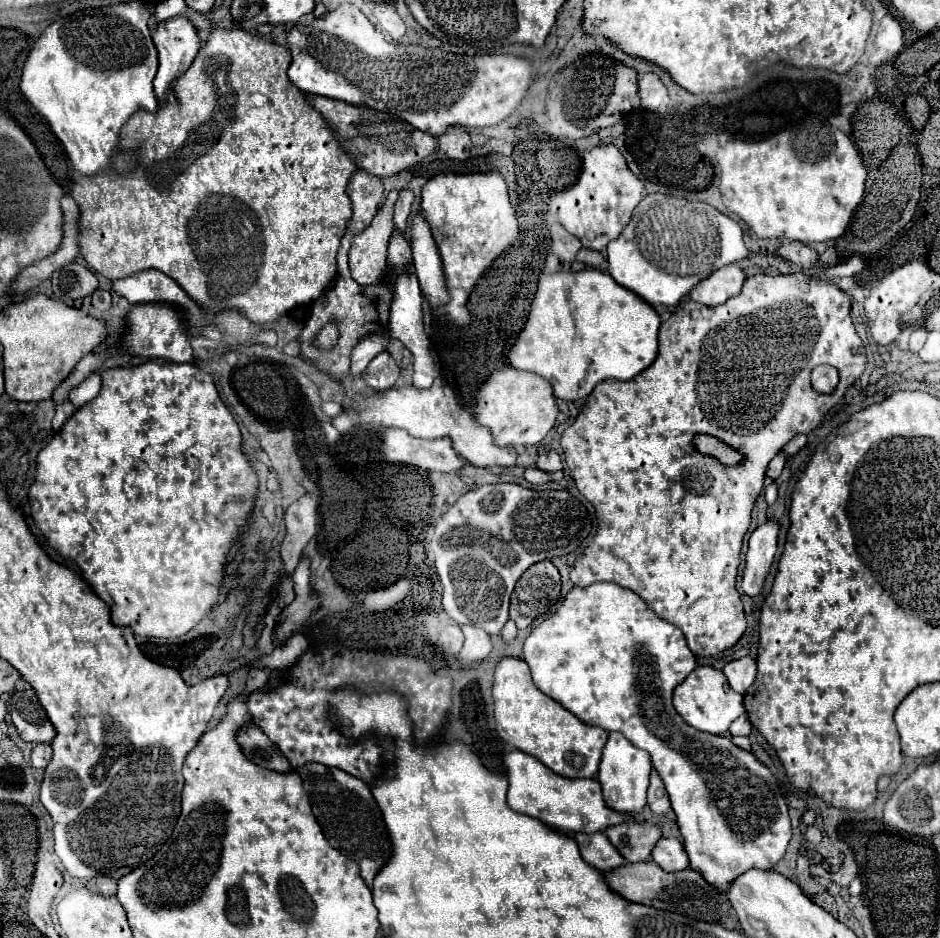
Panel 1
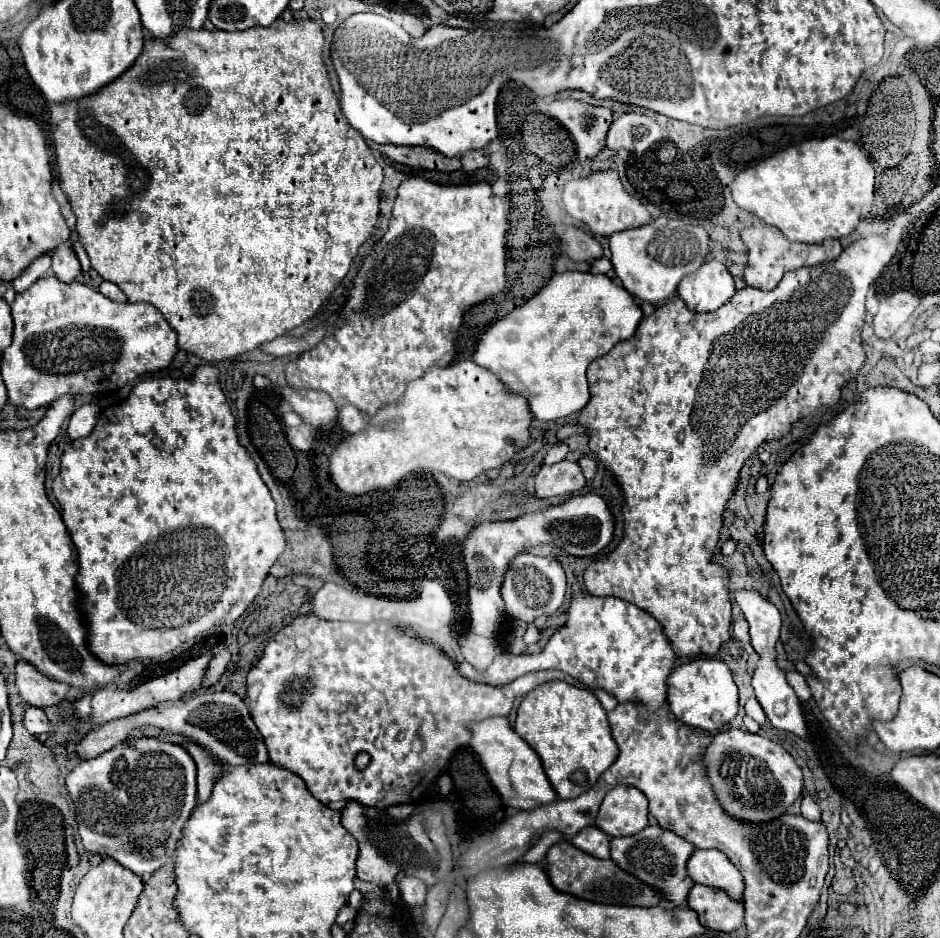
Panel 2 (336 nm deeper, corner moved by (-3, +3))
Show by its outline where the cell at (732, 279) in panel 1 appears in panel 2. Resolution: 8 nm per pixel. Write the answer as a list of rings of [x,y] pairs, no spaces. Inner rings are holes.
[[[710,260],[698,268],[698,272],[684,276],[678,286],[678,296],[694,312],[714,312],[726,304],[734,292],[734,276],[716,260]]]

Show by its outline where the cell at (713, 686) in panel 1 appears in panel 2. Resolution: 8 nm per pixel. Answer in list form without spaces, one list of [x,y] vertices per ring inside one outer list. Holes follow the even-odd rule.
[[[692,660],[670,674],[668,702],[678,720],[714,734],[734,720],[738,712],[738,688],[732,680],[730,668],[722,660]]]

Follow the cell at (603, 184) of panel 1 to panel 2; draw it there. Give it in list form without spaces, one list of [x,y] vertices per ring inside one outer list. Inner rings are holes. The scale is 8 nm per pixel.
[[[598,170],[586,178],[566,182],[562,202],[566,212],[572,218],[580,220],[594,236],[610,236],[614,232],[638,228],[650,222],[650,212],[646,210],[646,206],[642,206],[642,202],[638,202],[624,190],[616,170]]]

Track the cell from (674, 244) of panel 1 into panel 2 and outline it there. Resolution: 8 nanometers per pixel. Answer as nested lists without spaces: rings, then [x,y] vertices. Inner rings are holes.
[[[666,214],[650,220],[644,226],[614,232],[610,236],[610,250],[612,250],[612,266],[622,280],[622,286],[636,298],[662,304],[666,298],[674,294],[680,284],[680,278],[696,272],[710,256],[710,232],[704,226],[684,224],[674,226],[674,220]]]

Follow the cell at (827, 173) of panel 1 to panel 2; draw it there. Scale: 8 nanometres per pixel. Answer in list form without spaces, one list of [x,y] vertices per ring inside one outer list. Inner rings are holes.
[[[838,136],[826,138],[810,138],[800,144],[792,144],[774,156],[762,160],[756,166],[744,168],[732,180],[732,198],[734,202],[762,218],[766,224],[776,226],[782,234],[792,242],[822,242],[826,238],[842,238],[848,236],[858,222],[862,220],[864,212],[872,206],[874,198],[874,168],[866,160],[864,152],[856,142],[840,140]]]

